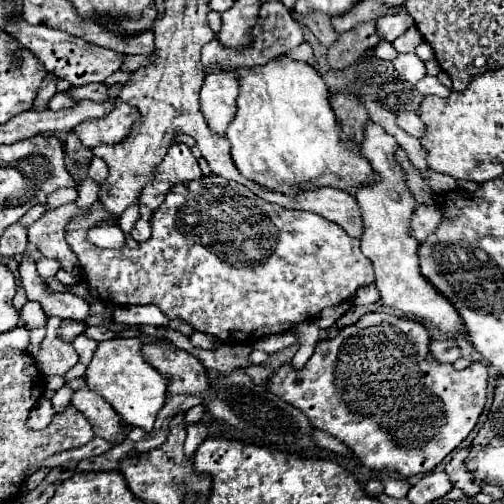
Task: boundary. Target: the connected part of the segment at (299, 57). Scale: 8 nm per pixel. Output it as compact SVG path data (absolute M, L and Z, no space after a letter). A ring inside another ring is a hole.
M306 42L290 50L287 56L294 61L313 63L313 51L311 46Z

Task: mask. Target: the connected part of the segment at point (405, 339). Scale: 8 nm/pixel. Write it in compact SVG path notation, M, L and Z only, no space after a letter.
M366 313L336 337L320 341L302 369L288 363L276 369L268 379L268 391L300 407L312 425L342 441L370 471L392 469L402 479L408 479L432 471L458 447L474 429L486 403L486 365L472 363L464 371L456 371L452 365L434 361L428 355L428 343L428 331L416 321L386 313Z

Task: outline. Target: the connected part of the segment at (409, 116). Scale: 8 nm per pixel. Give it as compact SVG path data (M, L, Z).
M412 111L398 113L396 115L396 123L398 123L398 127L402 127L412 137L418 137L420 139L424 135L424 123L418 117L418 113L412 113Z

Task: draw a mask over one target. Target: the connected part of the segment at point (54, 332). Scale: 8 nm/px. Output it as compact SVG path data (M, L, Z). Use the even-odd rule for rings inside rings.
M50 317L46 323L46 337L42 341L42 353L46 353L48 359L52 359L52 361L36 363L44 375L64 375L78 361L78 353L74 351L74 345L60 339L60 335L58 335L60 323L62 323L62 319L58 319L58 317Z

